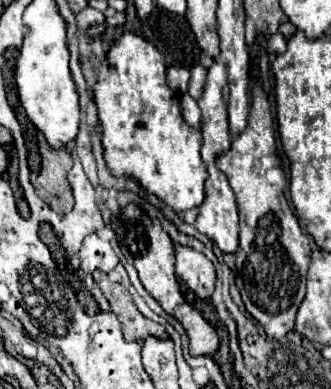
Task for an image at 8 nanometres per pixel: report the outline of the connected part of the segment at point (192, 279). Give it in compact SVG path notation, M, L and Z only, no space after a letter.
M176 245L176 275L186 283L186 287L200 299L210 299L214 293L216 273L214 265L206 255Z

